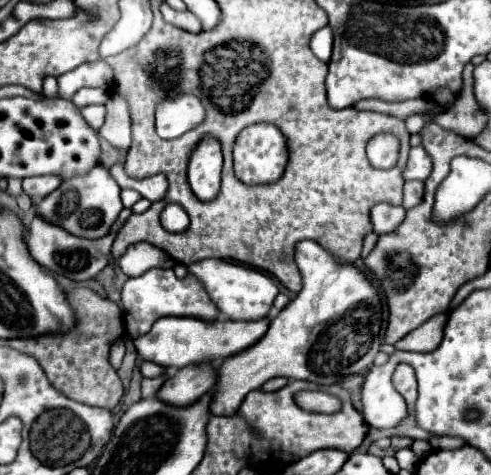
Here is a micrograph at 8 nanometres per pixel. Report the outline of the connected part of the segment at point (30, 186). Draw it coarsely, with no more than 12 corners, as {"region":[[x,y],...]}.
{"region":[[54,175],[22,181],[30,197],[46,197],[60,185]]}

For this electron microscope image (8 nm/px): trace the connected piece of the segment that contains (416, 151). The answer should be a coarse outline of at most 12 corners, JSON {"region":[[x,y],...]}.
{"region":[[422,145],[410,149],[404,179],[426,179],[432,159]]}

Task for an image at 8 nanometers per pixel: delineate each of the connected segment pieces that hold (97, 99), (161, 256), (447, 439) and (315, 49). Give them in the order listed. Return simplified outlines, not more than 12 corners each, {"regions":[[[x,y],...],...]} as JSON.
{"regions":[[[100,87],[80,89],[72,101],[82,109],[106,103],[110,93]],[[147,242],[128,247],[118,265],[128,277],[152,267],[174,267],[162,249]],[[452,436],[434,437],[429,443],[434,450],[453,450],[466,445]],[[332,29],[316,31],[310,49],[328,63],[332,53]]]}

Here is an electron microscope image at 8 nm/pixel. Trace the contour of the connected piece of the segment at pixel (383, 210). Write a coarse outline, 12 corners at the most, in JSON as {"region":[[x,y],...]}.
{"region":[[378,203],[370,211],[376,235],[394,231],[406,215],[400,205]]}

